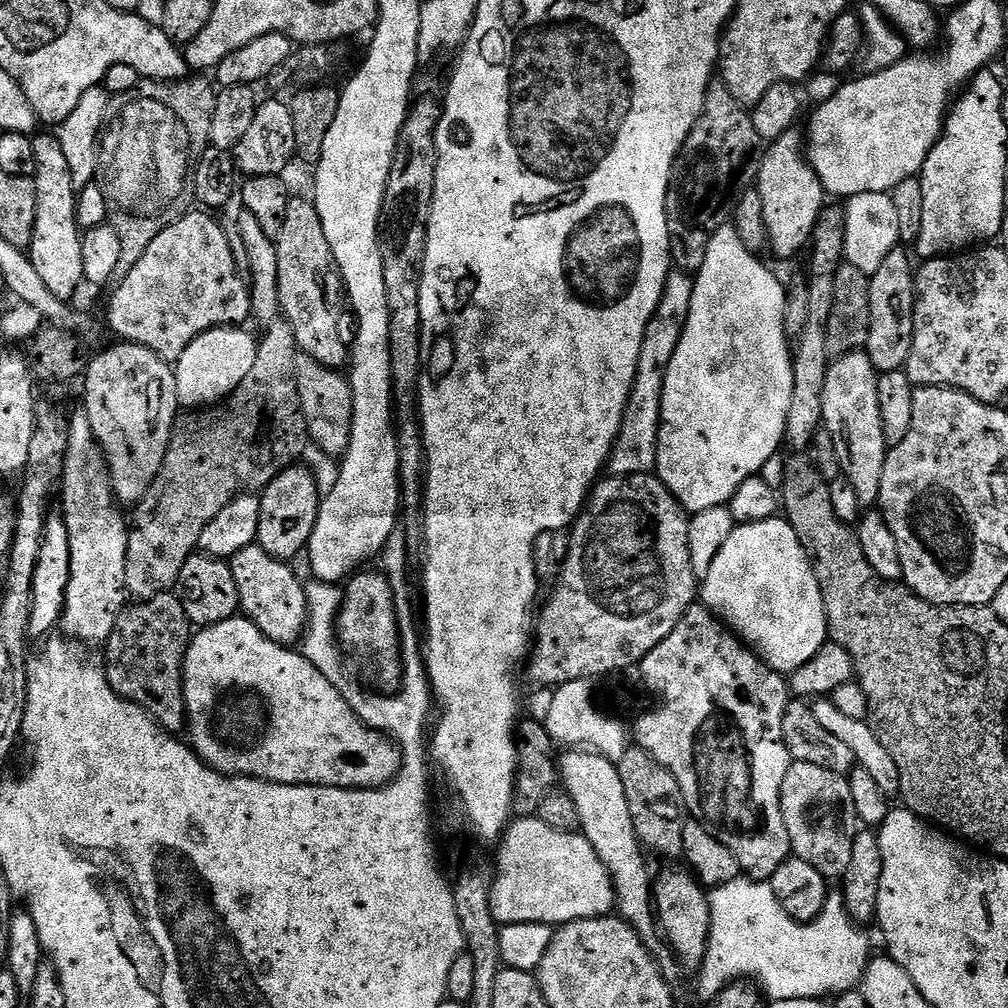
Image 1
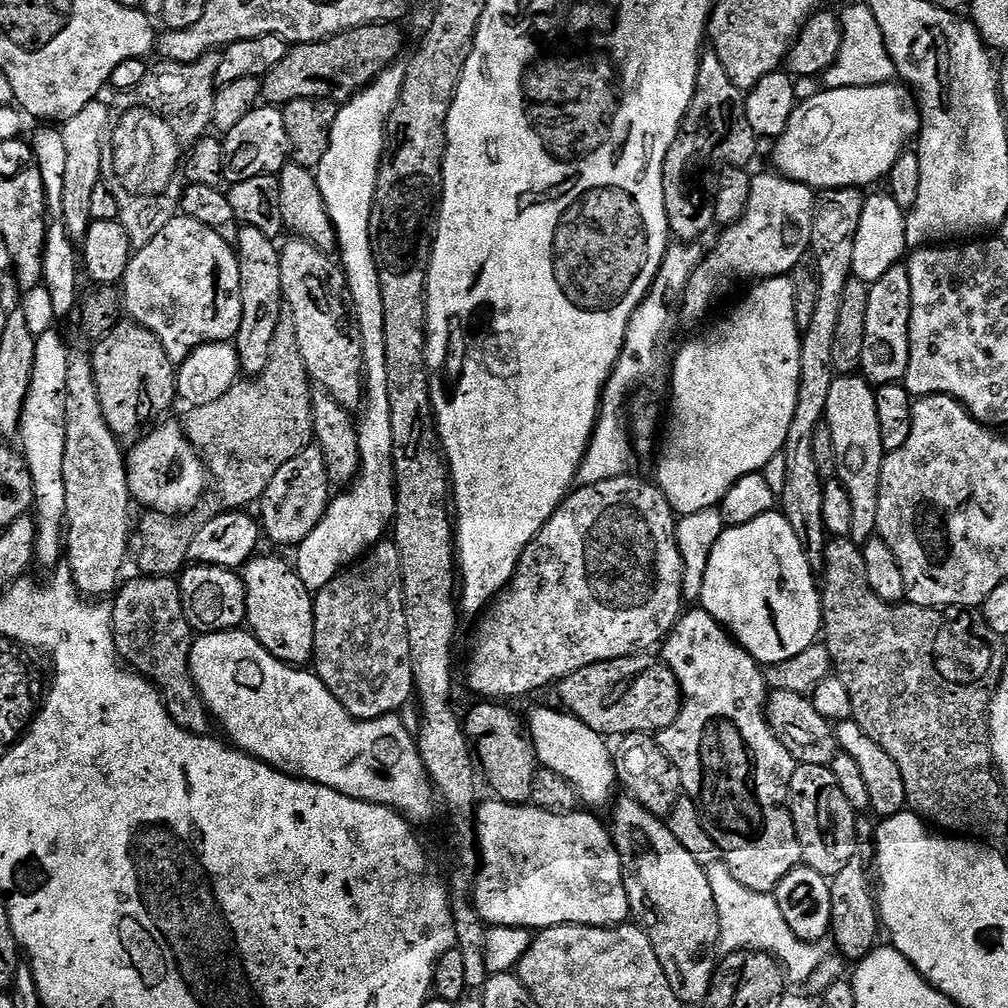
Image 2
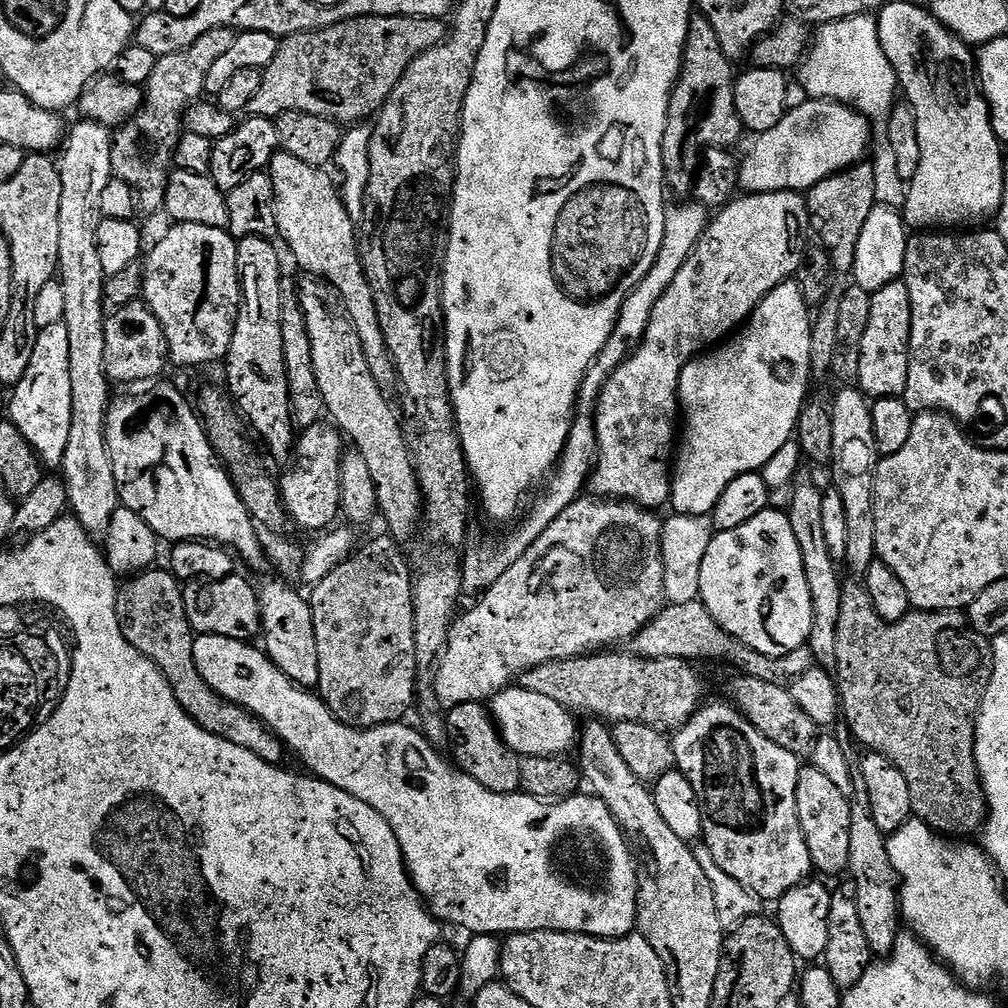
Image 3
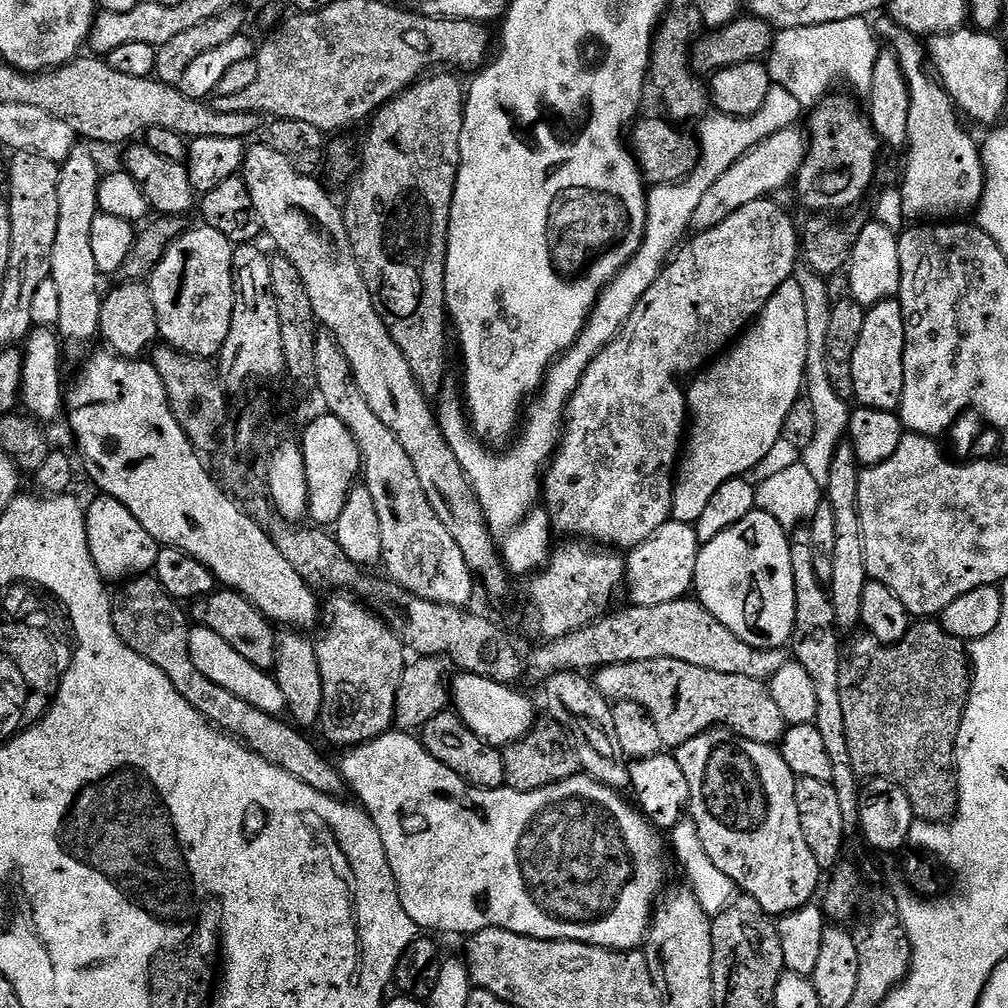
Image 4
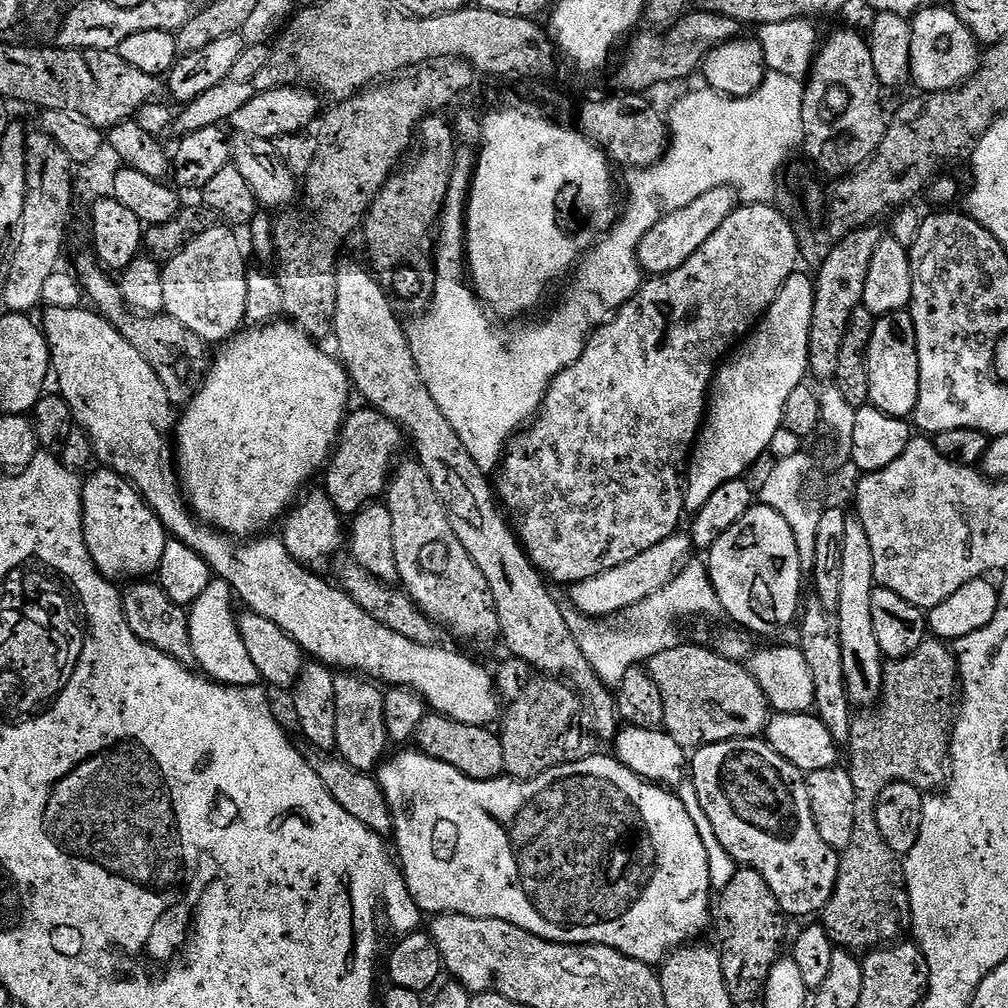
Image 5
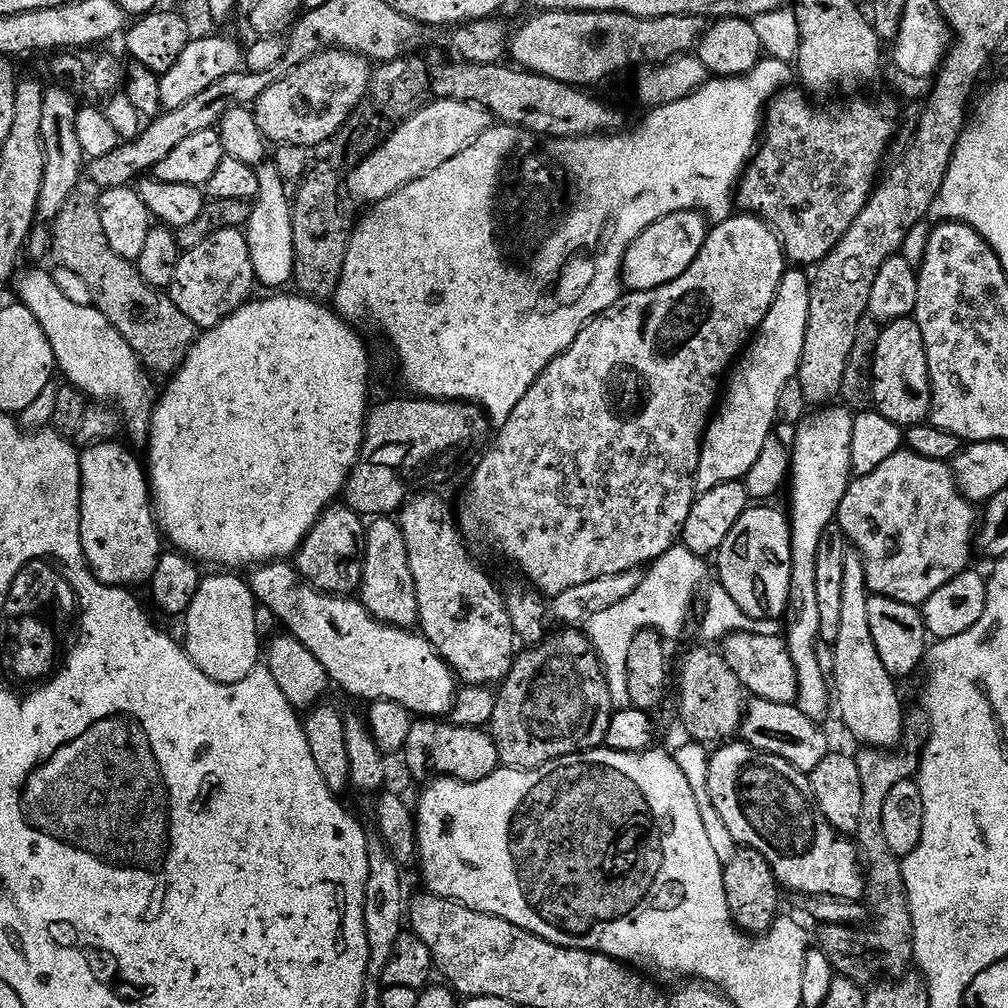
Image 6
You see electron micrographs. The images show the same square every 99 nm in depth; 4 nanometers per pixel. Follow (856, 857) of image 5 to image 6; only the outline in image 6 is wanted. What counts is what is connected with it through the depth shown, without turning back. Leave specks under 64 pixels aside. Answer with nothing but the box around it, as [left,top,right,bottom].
[818,746,920,986]

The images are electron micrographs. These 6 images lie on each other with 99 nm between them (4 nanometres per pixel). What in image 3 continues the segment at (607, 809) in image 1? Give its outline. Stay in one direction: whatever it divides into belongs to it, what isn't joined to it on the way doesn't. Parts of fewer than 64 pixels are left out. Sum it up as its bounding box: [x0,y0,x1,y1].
[490,686,577,758]

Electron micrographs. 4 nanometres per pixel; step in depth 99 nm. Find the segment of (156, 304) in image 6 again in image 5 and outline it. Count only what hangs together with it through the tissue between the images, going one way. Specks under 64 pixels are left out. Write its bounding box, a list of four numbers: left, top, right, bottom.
[74,255,209,406]

